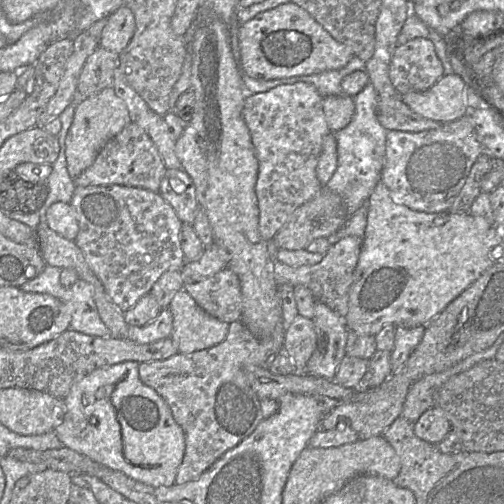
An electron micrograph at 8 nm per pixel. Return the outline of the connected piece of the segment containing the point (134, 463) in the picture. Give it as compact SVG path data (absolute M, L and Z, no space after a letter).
M121 362L94 370L74 384L63 399L66 413L62 424L53 432L63 444L95 462L152 487L169 487L175 483L185 453L185 434L174 420L166 402L152 388L143 384L138 374L139 363Z

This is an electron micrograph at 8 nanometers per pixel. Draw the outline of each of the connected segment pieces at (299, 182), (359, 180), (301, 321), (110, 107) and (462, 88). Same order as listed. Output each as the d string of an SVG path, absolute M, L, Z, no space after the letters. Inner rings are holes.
M305 82L280 85L265 92L246 95L243 118L259 163L255 192L259 208L258 229L265 241L272 240L294 211L321 190L316 168L323 140L330 132L323 112L323 98L313 85Z
M368 84L354 97L355 113L350 123L334 133L337 140L338 164L332 178L324 186L342 197L349 216L367 202L371 192L381 181L385 165L388 131L376 116L378 99L375 88Z
M299 314L286 327L283 350L293 362L296 372L294 375L306 374L306 365L316 347L316 331L314 322Z
M107 87L91 97L77 100L74 119L65 141L67 169L72 179L90 167L104 145L131 122L127 106L112 87Z
M456 73L444 75L425 91L400 98L414 112L441 123L455 121L471 111L466 100L466 83Z

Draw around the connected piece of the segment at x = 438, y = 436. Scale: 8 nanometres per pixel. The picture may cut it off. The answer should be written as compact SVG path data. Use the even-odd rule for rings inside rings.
M436 405L427 409L414 424L416 436L432 444L440 443L451 430L452 426L445 412Z

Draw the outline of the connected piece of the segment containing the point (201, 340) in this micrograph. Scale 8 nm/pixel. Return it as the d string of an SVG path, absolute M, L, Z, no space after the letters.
M184 289L174 295L167 309L173 316L170 338L179 353L210 348L227 336L229 323L205 312Z

